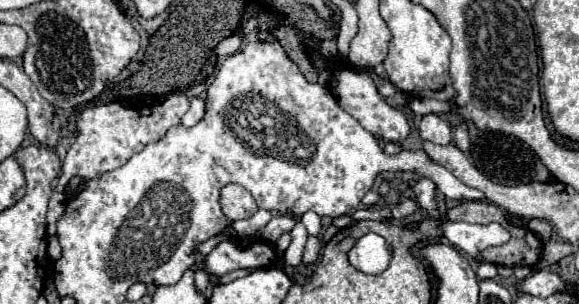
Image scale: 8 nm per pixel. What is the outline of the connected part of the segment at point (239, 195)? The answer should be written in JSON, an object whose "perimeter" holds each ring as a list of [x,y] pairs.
{"perimeter":[[[228,183],[222,189],[220,205],[222,205],[222,211],[228,217],[228,221],[250,219],[258,211],[254,197],[242,185],[236,185],[236,183]]]}

